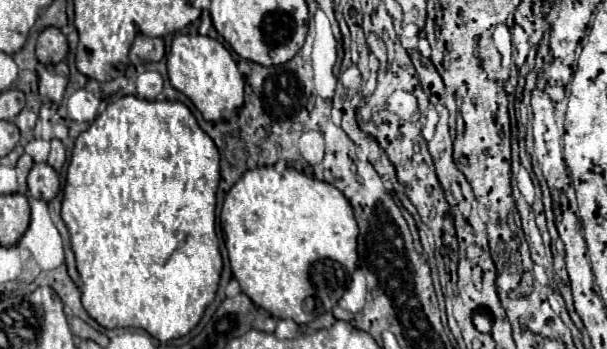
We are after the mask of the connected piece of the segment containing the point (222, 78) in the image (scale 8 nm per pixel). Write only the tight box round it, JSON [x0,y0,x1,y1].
[168,34,244,122]

